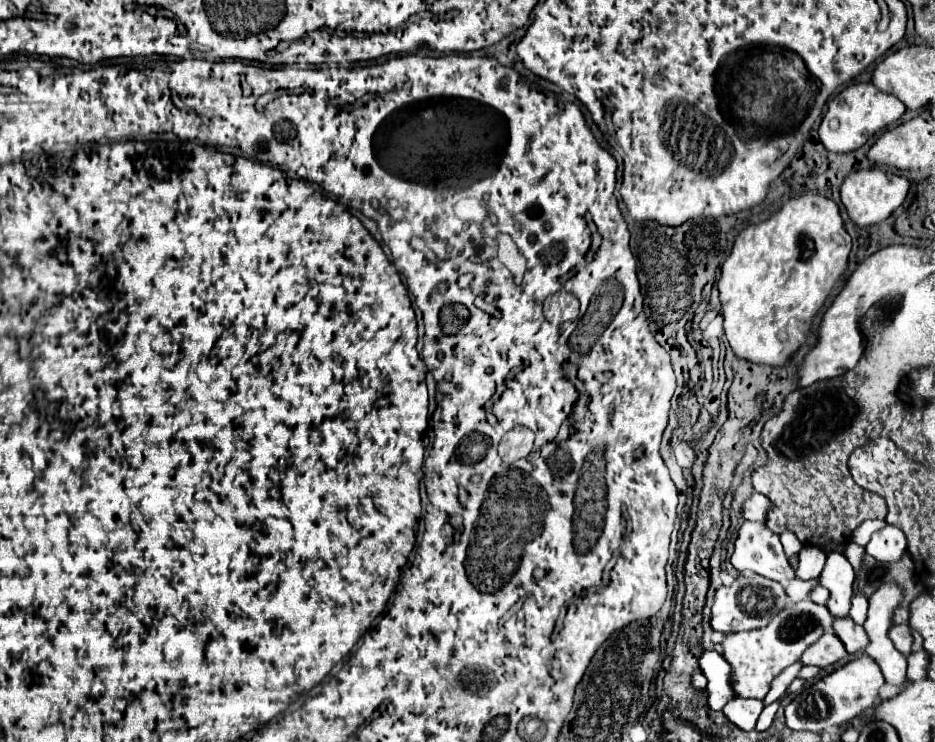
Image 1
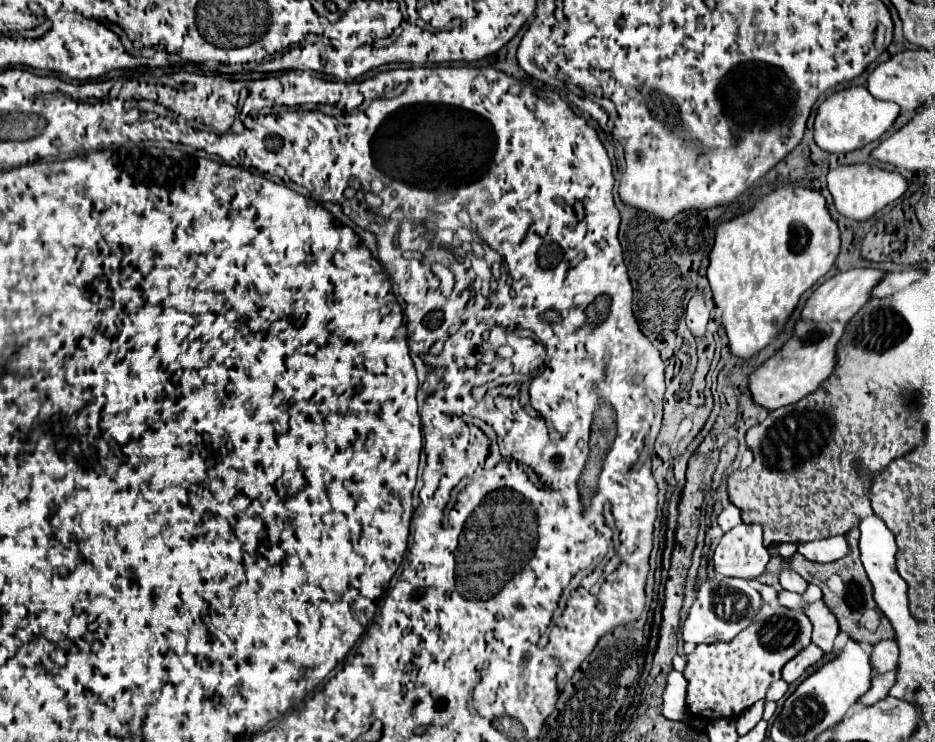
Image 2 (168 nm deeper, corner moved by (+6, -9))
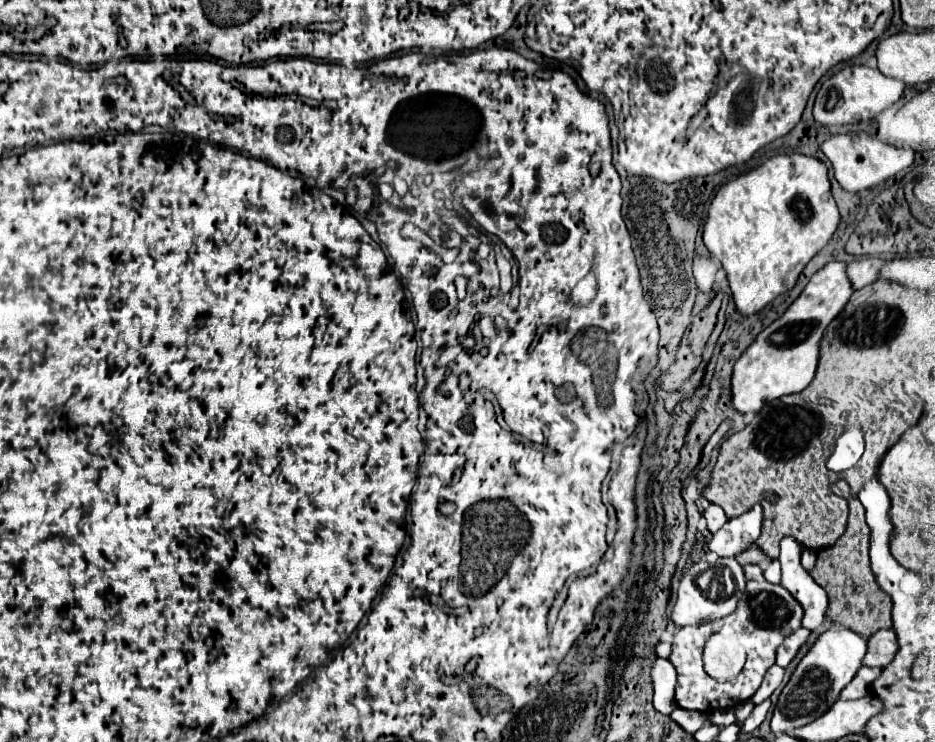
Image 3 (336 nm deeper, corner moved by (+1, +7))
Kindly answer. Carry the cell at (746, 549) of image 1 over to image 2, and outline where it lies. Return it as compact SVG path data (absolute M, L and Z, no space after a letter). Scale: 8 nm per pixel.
M739 524L739 526L731 528L729 532L725 532L723 538L719 540L719 544L715 548L715 554L713 554L713 564L715 564L717 574L753 580L753 578L763 574L769 558L771 556L767 552L767 548L763 546L761 524Z

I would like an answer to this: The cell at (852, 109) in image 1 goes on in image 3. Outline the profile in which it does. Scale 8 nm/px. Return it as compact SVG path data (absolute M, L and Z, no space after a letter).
M846 66L820 86L814 102L814 118L824 126L844 126L844 124L856 124L862 120L872 120L882 110L898 102L902 92L904 92L904 84L900 80L886 78L876 68Z

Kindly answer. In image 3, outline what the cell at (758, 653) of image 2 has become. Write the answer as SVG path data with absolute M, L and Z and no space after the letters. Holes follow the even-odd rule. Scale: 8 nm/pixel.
M766 580L748 582L746 592L742 594L738 608L732 616L726 616L716 622L706 622L700 626L684 626L674 634L672 654L670 662L676 666L678 672L678 686L676 686L676 704L686 710L698 710L708 714L712 710L720 708L734 708L742 704L744 700L752 698L754 692L762 684L762 676L768 672L768 668L776 662L776 650L784 642L786 636L802 628L802 606L798 606L798 600L786 592L786 588L770 584ZM714 634L722 634L744 648L746 660L742 672L732 678L730 682L718 682L710 678L704 670L702 652L706 646L706 640Z

